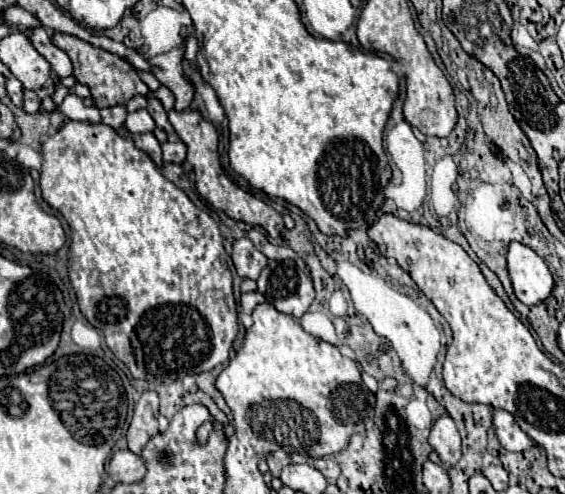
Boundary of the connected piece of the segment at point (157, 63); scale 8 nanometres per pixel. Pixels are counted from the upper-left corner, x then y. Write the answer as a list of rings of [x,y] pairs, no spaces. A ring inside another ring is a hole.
[[[184,45],[176,47],[176,51],[168,51],[158,57],[148,57],[148,63],[152,65],[150,73],[174,93],[176,111],[184,111],[194,97],[194,87],[192,83],[188,83],[188,79],[182,73],[182,65],[180,65],[182,53],[184,53]]]

